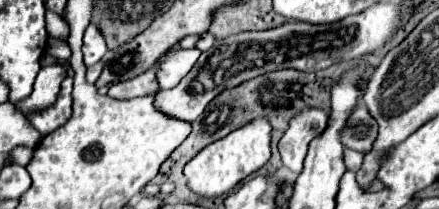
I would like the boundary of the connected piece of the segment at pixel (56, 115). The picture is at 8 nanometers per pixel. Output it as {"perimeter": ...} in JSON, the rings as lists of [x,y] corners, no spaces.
{"perimeter":[[[70,76],[62,82],[62,92],[50,112],[42,112],[42,116],[28,116],[34,128],[38,128],[38,132],[50,134],[68,122],[68,118],[72,116],[72,82],[74,80]]]}

